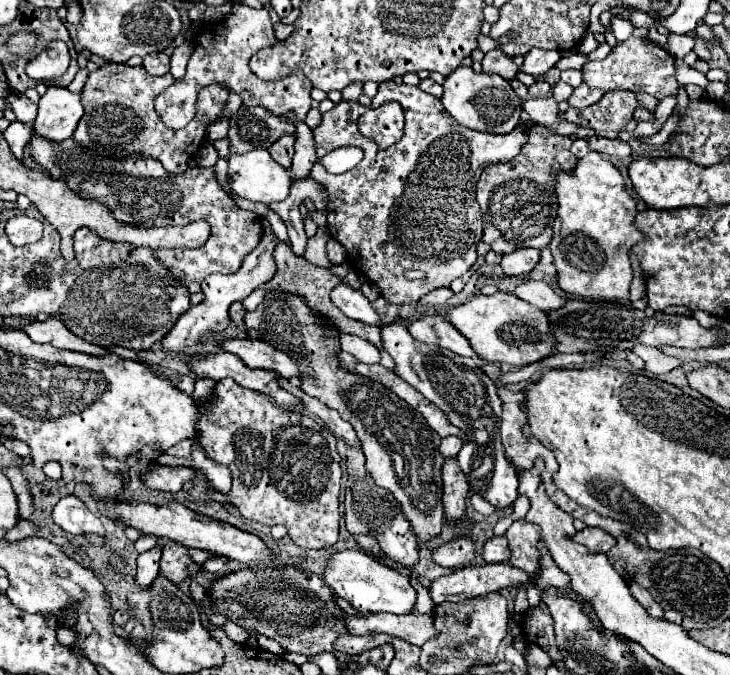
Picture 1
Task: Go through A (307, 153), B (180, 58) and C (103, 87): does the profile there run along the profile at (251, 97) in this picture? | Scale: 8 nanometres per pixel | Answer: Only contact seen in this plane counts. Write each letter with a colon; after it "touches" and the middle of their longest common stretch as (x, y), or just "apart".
A: touches (296, 119)
B: touches (186, 65)
C: touches (195, 104)

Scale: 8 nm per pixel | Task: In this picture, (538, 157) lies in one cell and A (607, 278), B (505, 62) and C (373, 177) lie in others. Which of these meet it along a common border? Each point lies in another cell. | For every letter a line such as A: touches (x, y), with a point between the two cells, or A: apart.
A: touches (556, 197)
B: apart
C: touches (481, 174)

